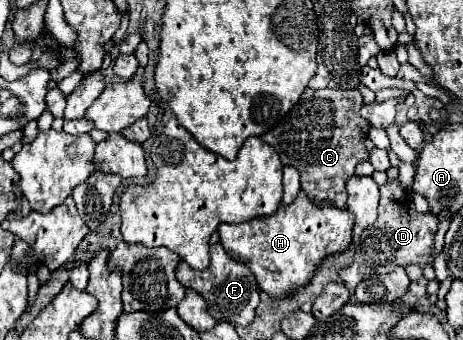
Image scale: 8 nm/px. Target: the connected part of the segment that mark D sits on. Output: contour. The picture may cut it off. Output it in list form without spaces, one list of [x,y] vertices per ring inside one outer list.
[[[398,179],[388,181],[380,187],[380,207],[378,207],[378,219],[372,227],[368,227],[362,237],[360,245],[354,253],[354,263],[348,269],[340,269],[340,281],[348,285],[350,291],[356,289],[360,281],[364,281],[370,275],[384,275],[390,273],[394,267],[402,265],[420,265],[426,267],[434,263],[430,257],[434,233],[438,229],[440,219],[426,213],[416,213],[410,195],[400,187]]]

